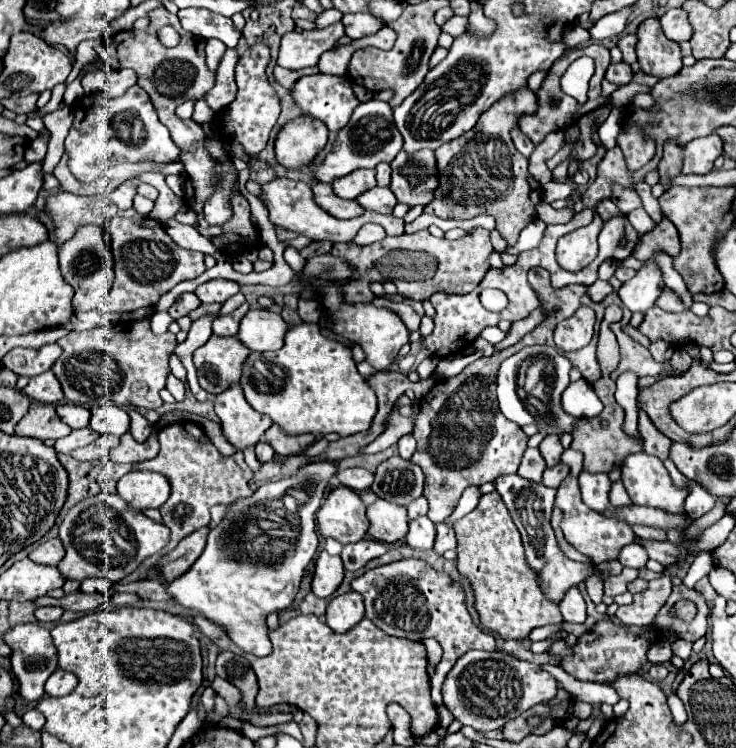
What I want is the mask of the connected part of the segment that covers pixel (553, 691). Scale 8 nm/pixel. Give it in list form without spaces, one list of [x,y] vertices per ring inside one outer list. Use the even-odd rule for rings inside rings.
[[[469,650],[449,672],[443,684],[443,704],[465,726],[477,732],[499,730],[505,722],[517,718],[535,704],[549,702],[557,696],[559,682],[541,666],[523,662],[503,650]]]

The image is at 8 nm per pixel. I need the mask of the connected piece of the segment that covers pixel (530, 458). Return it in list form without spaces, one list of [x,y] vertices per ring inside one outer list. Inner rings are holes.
[[[527,448],[517,474],[519,474],[521,478],[529,480],[529,482],[537,482],[537,484],[539,484],[545,468],[547,468],[547,464],[545,464],[539,448]]]

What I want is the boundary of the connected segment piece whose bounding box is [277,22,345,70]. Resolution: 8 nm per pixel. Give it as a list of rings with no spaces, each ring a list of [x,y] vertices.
[[[335,22],[323,30],[289,32],[281,40],[277,64],[289,70],[317,66],[321,54],[331,50],[341,36],[345,36],[345,26],[341,22]]]

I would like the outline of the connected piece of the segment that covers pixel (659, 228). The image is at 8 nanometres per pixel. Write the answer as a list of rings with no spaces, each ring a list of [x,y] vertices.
[[[663,216],[663,220],[655,226],[651,234],[641,236],[641,242],[635,248],[633,256],[645,262],[651,258],[651,252],[667,252],[669,256],[677,256],[679,248],[681,248],[681,242],[677,238],[677,228],[667,216]]]

